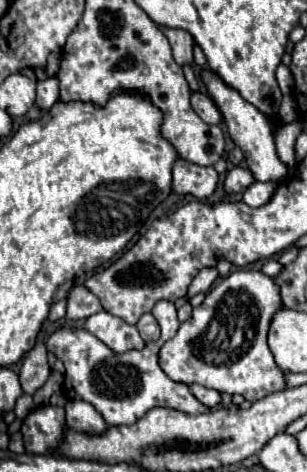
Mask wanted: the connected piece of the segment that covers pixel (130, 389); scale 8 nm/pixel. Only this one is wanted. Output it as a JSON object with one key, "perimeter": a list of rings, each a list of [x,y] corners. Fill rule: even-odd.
{"perimeter":[[[159,301],[157,303],[157,321],[161,327],[161,337],[157,341],[145,343],[143,349],[131,349],[125,353],[111,351],[101,339],[91,335],[83,327],[63,327],[55,331],[47,339],[47,351],[55,353],[65,363],[65,395],[69,399],[81,399],[91,403],[107,425],[129,425],[141,419],[145,411],[153,407],[171,407],[183,413],[205,413],[209,411],[203,403],[195,399],[195,395],[189,391],[185,383],[173,383],[163,369],[157,363],[157,353],[161,345],[171,339],[177,333],[179,319],[177,319],[177,307],[173,301]]]}

